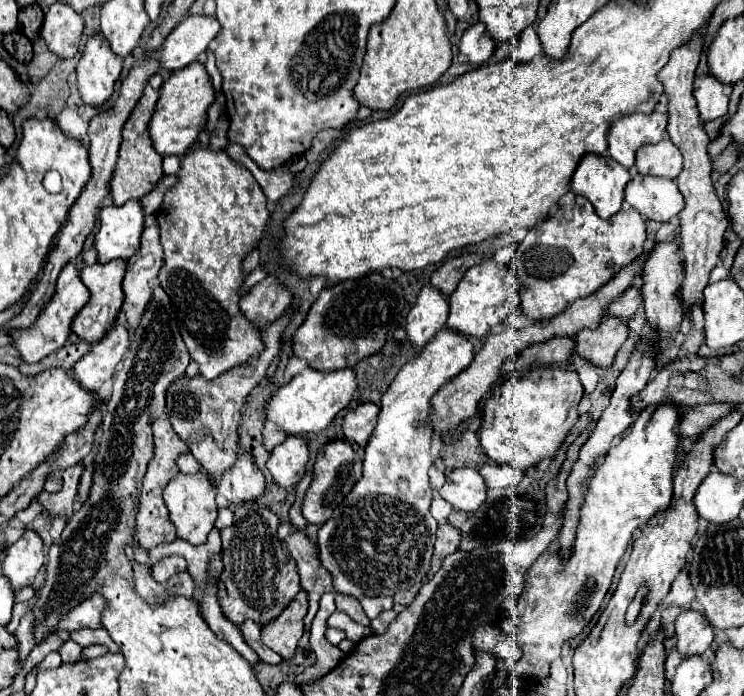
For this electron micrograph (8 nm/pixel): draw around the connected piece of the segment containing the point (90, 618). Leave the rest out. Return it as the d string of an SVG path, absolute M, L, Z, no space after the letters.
M100 593L84 599L84 603L80 603L80 607L74 607L62 621L60 621L60 631L66 629L66 631L76 631L76 629L82 629L82 627L100 627L100 617L102 617L102 611L106 609L106 603L102 599Z

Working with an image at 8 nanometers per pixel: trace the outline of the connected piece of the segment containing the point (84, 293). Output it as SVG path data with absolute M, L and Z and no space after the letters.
M66 263L58 275L58 281L56 281L56 291L52 295L52 299L42 307L36 323L32 323L32 327L26 327L26 329L16 329L16 331L10 331L10 339L12 339L12 345L20 351L22 359L26 363L38 363L40 359L44 359L46 355L54 353L56 349L60 349L66 339L70 337L70 325L76 317L76 313L86 305L86 301L90 299L90 291L84 287L84 283L80 281L78 277L78 269L72 265L72 263Z

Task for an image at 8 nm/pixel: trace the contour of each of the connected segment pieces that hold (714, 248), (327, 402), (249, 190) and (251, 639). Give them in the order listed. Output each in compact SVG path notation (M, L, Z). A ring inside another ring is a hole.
M696 33L688 43L680 45L676 51L672 51L670 61L660 71L660 81L664 83L664 93L668 95L668 135L670 141L680 149L684 155L684 169L676 177L676 185L684 197L684 209L680 211L680 249L684 255L684 281L680 285L680 291L676 293L684 309L692 309L694 305L702 305L702 289L708 285L708 273L720 259L722 251L722 239L724 231L728 227L728 219L724 215L722 203L716 197L716 191L710 181L710 157L708 157L708 135L702 129L696 101L692 95L692 83L694 83L694 71L702 53L704 37L702 33Z
M304 369L266 401L264 423L274 425L276 431L282 431L286 435L324 431L330 425L330 421L350 403L354 391L356 391L356 375L352 369L330 371L330 373Z
M196 141L182 157L176 179L178 181L166 191L164 201L156 211L160 243L164 249L164 265L158 273L158 281L170 297L188 353L200 365L200 375L216 379L226 369L248 363L250 357L256 357L264 349L260 331L254 329L238 309L238 291L246 277L242 271L242 259L262 237L270 213L258 181L246 167L232 161L224 149L214 151L210 145L200 145Z
M256 501L234 507L234 525L220 531L224 563L224 571L220 577L220 605L224 609L224 615L232 623L240 625L244 641L264 663L270 665L278 665L282 657L260 641L260 625L278 617L302 589L296 563L286 553L286 547L278 537L278 527L278 517L268 507Z

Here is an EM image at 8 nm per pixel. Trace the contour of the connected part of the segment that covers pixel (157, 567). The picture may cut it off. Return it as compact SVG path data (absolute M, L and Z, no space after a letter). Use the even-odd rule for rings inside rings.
M168 555L168 557L160 559L158 563L154 563L154 567L152 567L154 579L160 583L170 579L178 571L186 571L186 563L184 563L184 559L180 559L180 555Z

